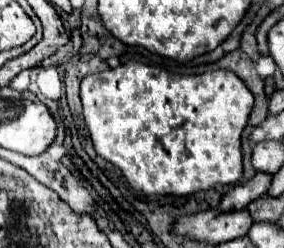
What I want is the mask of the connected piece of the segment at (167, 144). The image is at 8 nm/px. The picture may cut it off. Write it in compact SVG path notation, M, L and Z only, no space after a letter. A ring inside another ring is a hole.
M131 60L119 68L87 74L81 82L81 102L95 152L117 166L129 186L137 192L189 196L235 184L241 178L241 132L253 108L253 94L231 70L187 76Z

